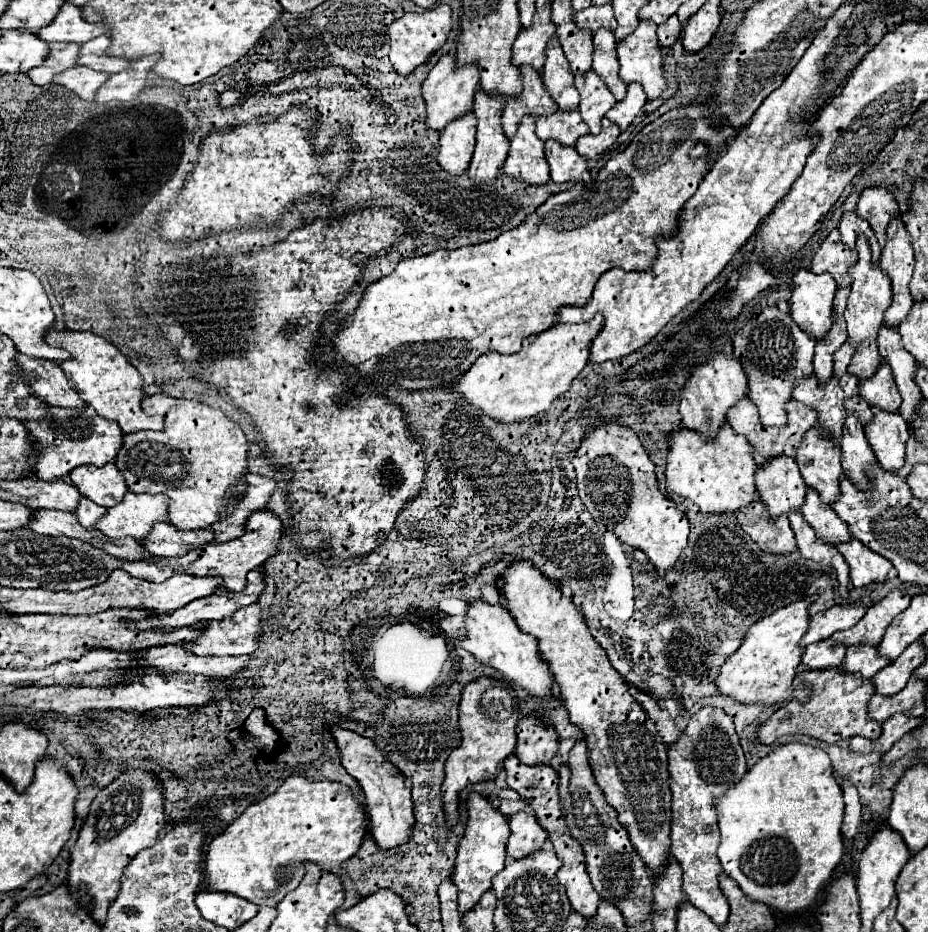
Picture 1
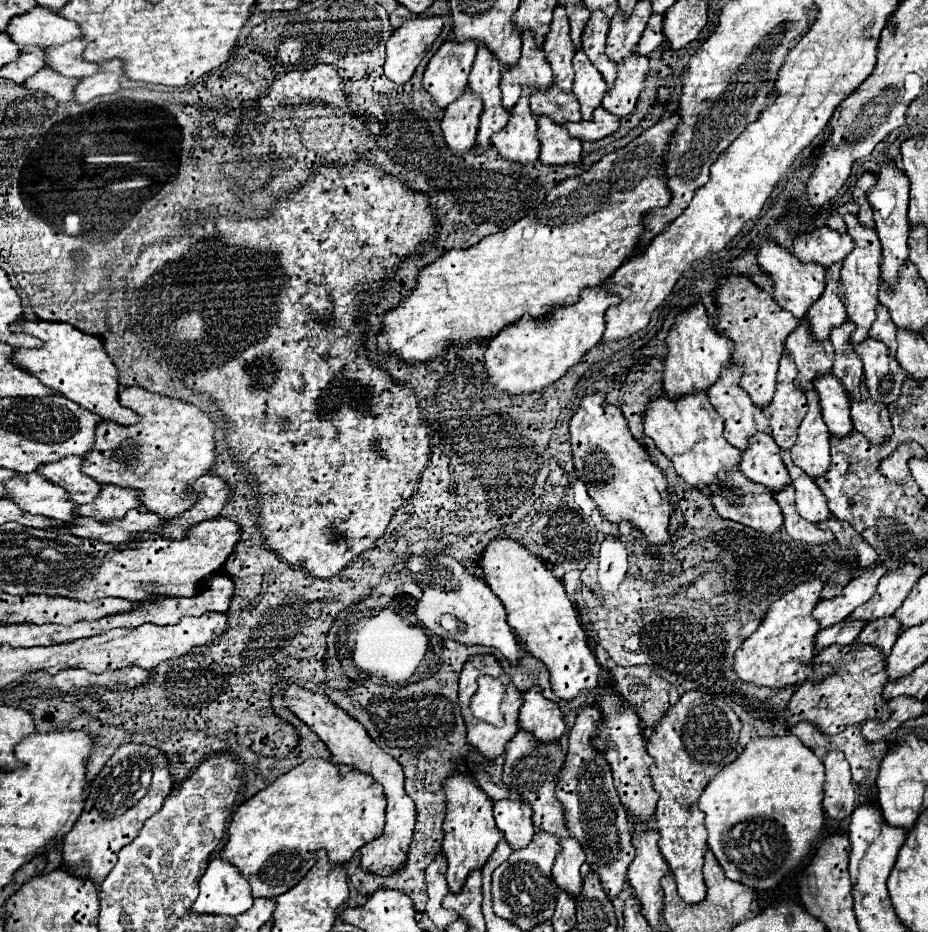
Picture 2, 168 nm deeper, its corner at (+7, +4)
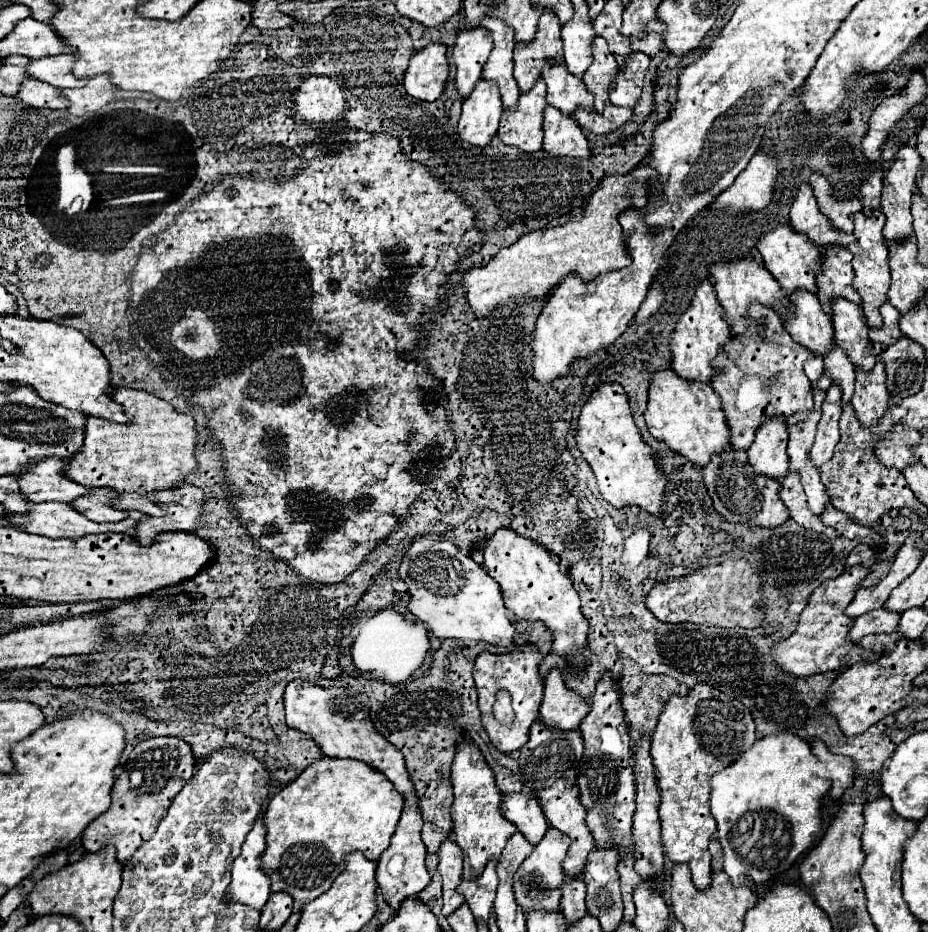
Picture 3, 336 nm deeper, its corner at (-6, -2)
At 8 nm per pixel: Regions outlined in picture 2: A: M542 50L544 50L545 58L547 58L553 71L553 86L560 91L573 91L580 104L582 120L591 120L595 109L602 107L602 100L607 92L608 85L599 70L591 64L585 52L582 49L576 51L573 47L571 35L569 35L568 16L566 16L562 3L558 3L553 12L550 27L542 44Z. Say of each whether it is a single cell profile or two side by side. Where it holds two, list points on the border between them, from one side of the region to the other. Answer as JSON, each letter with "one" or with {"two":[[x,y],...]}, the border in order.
{"A":{"two":[[576,51],[571,58],[573,69],[572,90]]}}

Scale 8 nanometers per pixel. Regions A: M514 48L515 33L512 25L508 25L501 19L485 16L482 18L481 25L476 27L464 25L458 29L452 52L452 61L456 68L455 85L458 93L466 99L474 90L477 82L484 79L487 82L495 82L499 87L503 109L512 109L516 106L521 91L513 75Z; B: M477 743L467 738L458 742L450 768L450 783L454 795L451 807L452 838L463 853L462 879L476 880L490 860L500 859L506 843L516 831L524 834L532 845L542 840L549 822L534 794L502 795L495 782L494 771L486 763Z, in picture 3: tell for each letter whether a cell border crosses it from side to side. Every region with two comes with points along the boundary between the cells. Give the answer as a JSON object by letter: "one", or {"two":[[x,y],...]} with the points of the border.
{"A":{"two":[[480,25],[488,30],[492,39],[492,48],[481,69],[481,78]]},"B":{"two":[[503,795],[499,804],[500,812],[517,830]]}}

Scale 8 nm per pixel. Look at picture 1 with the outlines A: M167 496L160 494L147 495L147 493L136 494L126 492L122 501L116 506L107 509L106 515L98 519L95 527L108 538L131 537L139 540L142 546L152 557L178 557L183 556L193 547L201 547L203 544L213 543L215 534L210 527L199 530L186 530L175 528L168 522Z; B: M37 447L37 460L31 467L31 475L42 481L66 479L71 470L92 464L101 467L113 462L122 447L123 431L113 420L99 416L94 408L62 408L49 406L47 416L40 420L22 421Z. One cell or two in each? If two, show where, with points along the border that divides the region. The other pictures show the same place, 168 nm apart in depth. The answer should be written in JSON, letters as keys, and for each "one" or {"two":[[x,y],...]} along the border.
{"A":{"two":[[167,521],[158,520],[148,534],[140,540]]},"B":"one"}

